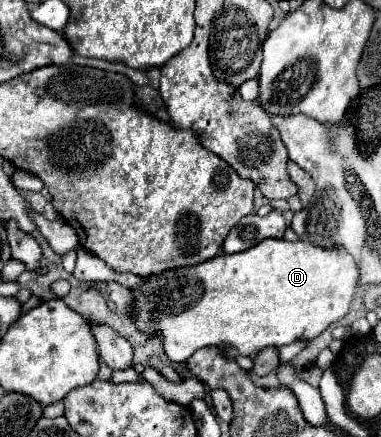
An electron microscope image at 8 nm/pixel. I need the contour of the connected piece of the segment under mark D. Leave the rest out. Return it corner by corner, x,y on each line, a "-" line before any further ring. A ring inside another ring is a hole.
264,239
256,247
242,253
222,253
196,267
176,269
176,273
164,273
164,277
148,277
142,289
134,291
134,321
144,331
162,333
166,355
174,363
186,361
202,347
218,347
228,357
252,355
266,345
314,341
322,331
348,313
358,281
360,271
356,261
342,245
322,249
308,241
290,243
284,239

